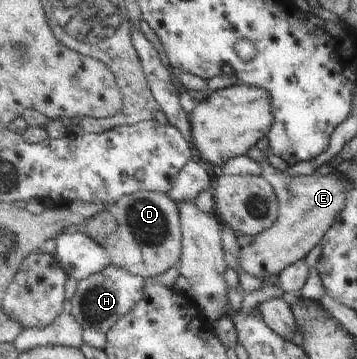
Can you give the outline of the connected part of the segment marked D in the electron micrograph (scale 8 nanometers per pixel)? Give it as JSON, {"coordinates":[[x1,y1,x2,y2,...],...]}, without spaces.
{"coordinates":[[142,191,122,196,111,209,118,221,118,228,114,234,106,238,106,254,110,256,112,265,122,266,134,276,144,278,160,276,170,268,178,268,182,260,183,232,181,230,181,213,178,210,177,203,167,194]]}

